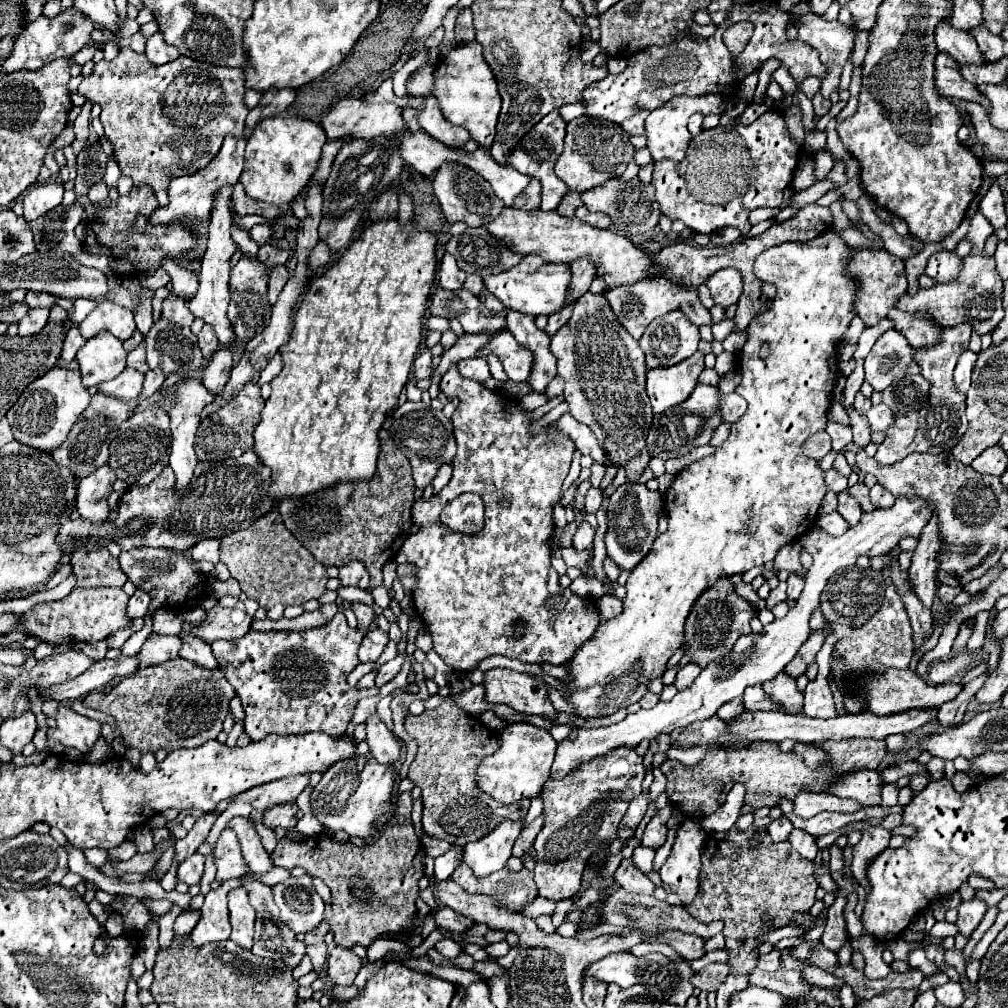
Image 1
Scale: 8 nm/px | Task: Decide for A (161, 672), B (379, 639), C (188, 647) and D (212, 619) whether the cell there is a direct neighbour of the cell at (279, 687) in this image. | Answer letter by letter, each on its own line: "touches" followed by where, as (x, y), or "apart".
A: touches (227, 680)
B: touches (358, 648)
C: touches (214, 655)
D: touches (229, 639)

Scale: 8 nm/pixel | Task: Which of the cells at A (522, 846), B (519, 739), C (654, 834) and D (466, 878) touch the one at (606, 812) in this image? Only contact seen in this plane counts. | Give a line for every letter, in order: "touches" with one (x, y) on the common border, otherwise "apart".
A: touches (538, 832)
B: touches (543, 784)
C: apart
D: touches (535, 883)

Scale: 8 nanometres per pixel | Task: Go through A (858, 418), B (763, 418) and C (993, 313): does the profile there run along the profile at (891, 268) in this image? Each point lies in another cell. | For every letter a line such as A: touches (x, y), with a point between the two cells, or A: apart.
A: apart
B: touches (853, 279)
C: touches (898, 299)

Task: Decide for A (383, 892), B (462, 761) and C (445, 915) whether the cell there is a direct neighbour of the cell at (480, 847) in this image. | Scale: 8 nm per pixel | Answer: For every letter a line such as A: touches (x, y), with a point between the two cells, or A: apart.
A: apart
B: touches (494, 828)
C: apart

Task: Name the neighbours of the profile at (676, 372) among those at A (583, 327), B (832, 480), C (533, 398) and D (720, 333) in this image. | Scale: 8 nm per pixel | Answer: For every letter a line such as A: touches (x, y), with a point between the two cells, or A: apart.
A: touches (647, 394)
B: apart
C: apart
D: apart

